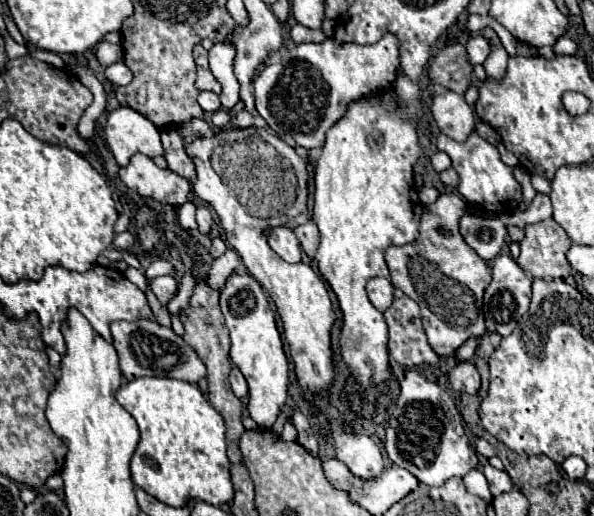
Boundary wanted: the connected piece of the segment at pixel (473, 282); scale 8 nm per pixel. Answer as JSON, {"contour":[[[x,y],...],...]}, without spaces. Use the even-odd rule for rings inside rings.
{"contour":[[[440,194],[440,198],[422,212],[418,240],[404,246],[390,246],[386,250],[390,282],[418,302],[428,342],[438,356],[450,356],[470,336],[482,336],[486,332],[482,294],[492,280],[491,267],[464,242],[458,232],[458,222],[468,212],[470,204],[458,194]],[[440,226],[448,228],[452,236],[442,236],[438,232]]]}

